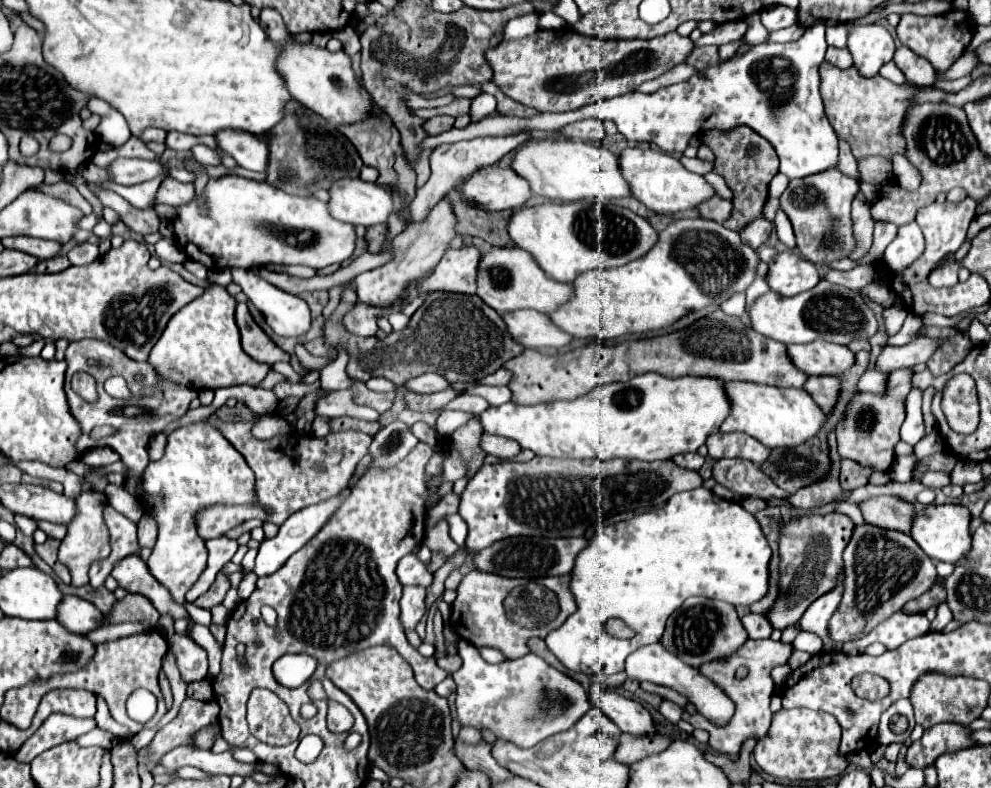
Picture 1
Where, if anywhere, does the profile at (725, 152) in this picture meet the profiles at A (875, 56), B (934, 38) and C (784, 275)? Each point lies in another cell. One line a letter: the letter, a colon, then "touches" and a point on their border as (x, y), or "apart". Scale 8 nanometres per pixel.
A: apart
B: apart
C: apart

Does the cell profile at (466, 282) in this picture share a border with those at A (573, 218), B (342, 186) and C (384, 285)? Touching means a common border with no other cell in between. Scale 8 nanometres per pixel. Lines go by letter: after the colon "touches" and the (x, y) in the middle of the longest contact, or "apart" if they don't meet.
A: apart
B: apart
C: touches (438, 262)

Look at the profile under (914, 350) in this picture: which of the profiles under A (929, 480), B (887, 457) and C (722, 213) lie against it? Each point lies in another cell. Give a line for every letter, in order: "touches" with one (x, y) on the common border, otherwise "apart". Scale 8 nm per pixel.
A: apart
B: touches (899, 369)
C: apart

